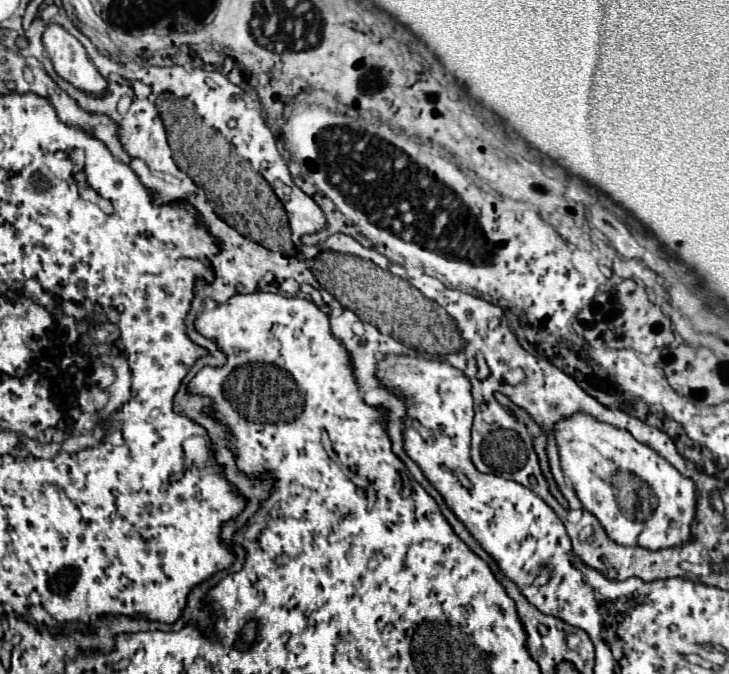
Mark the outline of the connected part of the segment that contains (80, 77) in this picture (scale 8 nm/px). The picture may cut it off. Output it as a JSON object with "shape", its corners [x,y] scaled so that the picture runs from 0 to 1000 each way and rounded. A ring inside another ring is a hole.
{"shape":[[[66,37],[58,58],[82,114],[129,141],[140,141],[145,135],[145,117],[132,105],[104,55],[82,37]]]}

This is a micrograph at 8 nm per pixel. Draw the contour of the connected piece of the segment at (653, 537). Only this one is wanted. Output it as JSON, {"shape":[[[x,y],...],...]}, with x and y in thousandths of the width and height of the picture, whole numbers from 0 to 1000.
{"shape":[[[787,616],[782,622],[774,622],[763,634],[763,648],[768,687],[776,711],[785,714],[801,755],[809,758],[823,773],[837,800],[842,800],[850,809],[875,806],[878,812],[892,818],[933,812],[938,806],[952,803],[949,773],[955,764],[957,726],[949,711],[938,708],[925,690],[914,687],[914,681],[908,681],[900,669],[892,669],[892,663],[875,657],[861,639],[837,634],[834,628],[820,628],[820,622],[809,616]]]}

